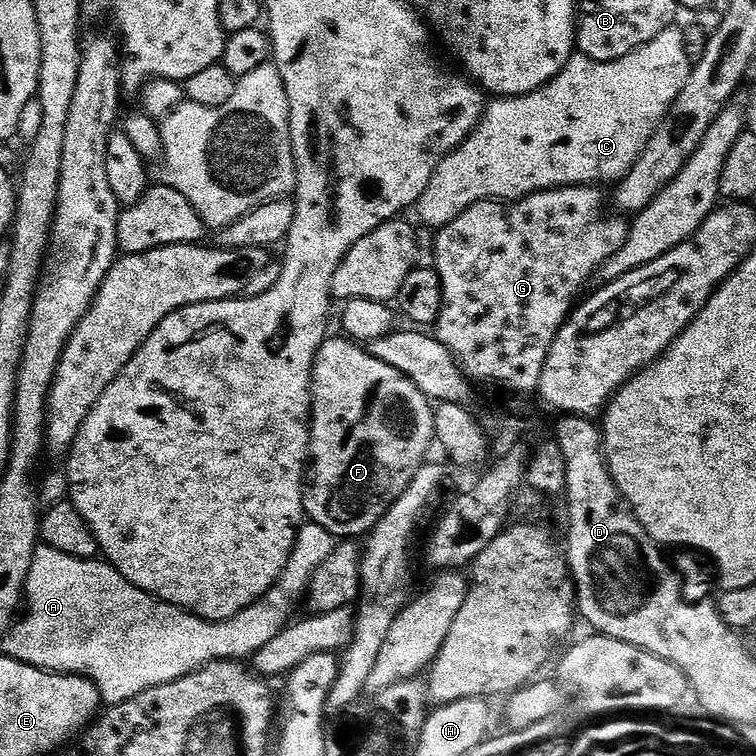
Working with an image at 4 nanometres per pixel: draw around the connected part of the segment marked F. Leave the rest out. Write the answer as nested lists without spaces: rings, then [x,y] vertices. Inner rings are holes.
[[[339,338],[340,340],[325,339],[323,346],[318,350],[316,361],[312,367],[312,415],[310,417],[310,468],[316,471],[316,477],[311,477],[310,483],[307,485],[304,493],[304,510],[307,519],[313,524],[322,526],[326,530],[330,530],[333,536],[337,538],[360,538],[372,531],[382,518],[382,514],[386,514],[386,510],[396,501],[402,494],[402,490],[406,490],[406,486],[410,486],[410,482],[414,478],[414,474],[425,463],[428,447],[434,444],[436,434],[436,418],[437,413],[434,411],[433,401],[426,398],[426,394],[422,394],[422,390],[418,390],[418,386],[414,386],[414,382],[410,382],[410,378],[406,378],[406,374],[402,374],[398,370],[394,370],[394,366],[388,366],[386,362],[380,362],[378,358],[371,356],[367,347],[361,346],[357,341],[347,338]]]

